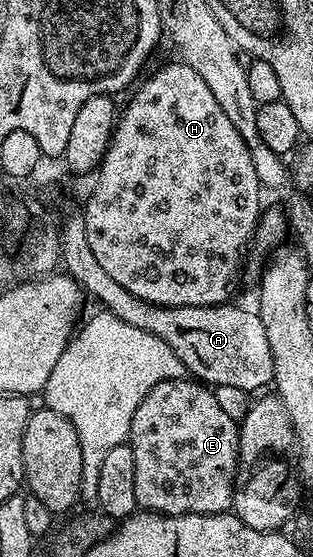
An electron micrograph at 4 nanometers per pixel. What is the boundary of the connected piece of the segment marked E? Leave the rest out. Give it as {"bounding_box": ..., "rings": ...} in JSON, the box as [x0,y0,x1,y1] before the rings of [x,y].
{"bounding_box":[131,377,239,514],"rings":[[[190,377],[157,384],[133,412],[131,437],[135,465],[137,507],[153,514],[226,514],[235,500],[235,476],[239,472],[239,427],[217,404],[212,387]]]}

